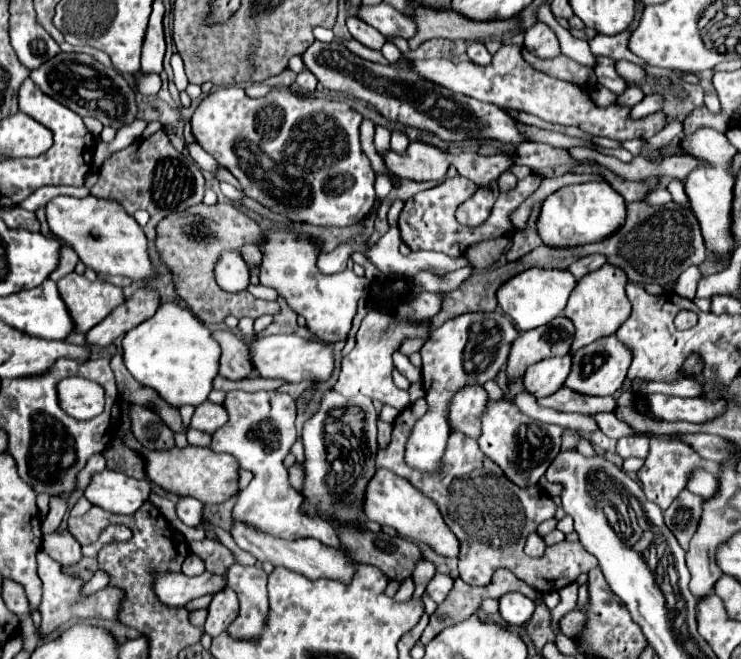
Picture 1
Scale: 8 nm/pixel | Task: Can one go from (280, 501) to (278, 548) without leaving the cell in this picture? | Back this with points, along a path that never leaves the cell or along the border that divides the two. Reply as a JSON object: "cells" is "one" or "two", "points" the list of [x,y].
{"cells":"two","points":[[233,520],[252,524],[253,527],[261,528],[261,531],[269,532],[271,535],[283,539],[313,538],[318,539],[327,547],[343,548]]}

